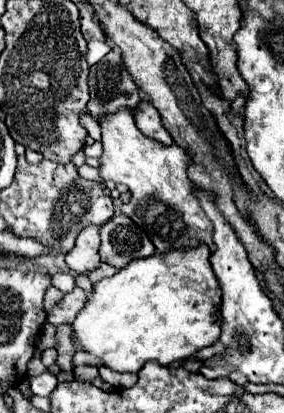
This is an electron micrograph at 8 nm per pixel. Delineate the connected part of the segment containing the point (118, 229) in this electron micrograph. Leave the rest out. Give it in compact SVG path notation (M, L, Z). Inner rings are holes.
M116 214L114 218L110 218L100 228L100 236L102 260L118 270L136 258L146 258L156 252L148 234L124 214Z

